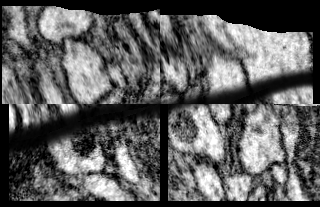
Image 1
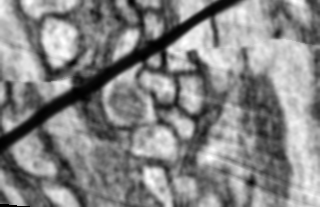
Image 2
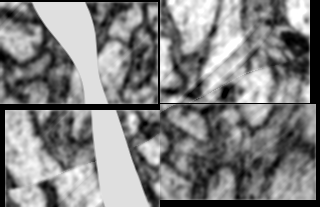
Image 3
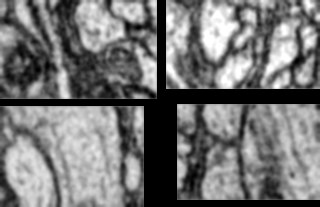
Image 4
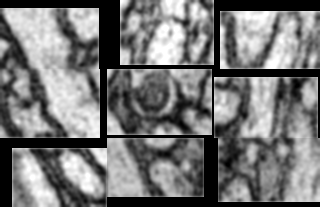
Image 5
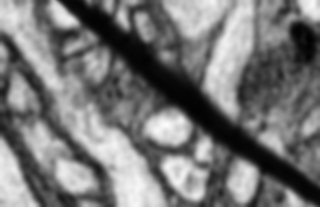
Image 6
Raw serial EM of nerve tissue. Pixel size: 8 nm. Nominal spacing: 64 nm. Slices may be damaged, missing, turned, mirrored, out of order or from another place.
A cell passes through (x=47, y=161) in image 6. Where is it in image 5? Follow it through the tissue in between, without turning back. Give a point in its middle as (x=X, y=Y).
(x=28, y=116)

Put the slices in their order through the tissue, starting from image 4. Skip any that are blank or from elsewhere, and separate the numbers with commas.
4, 1, 2, 5, 3, 6

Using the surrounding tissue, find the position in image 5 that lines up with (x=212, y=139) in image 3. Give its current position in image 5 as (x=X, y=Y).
(x=229, y=146)

